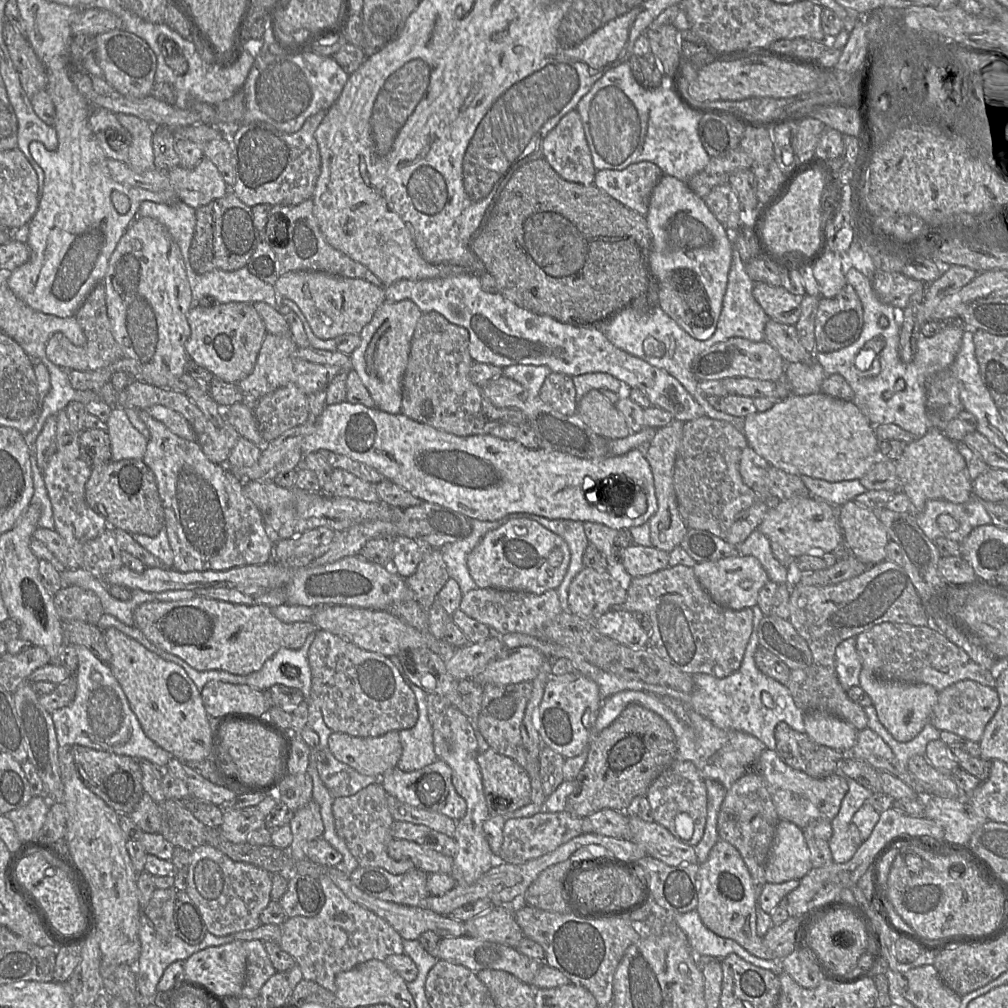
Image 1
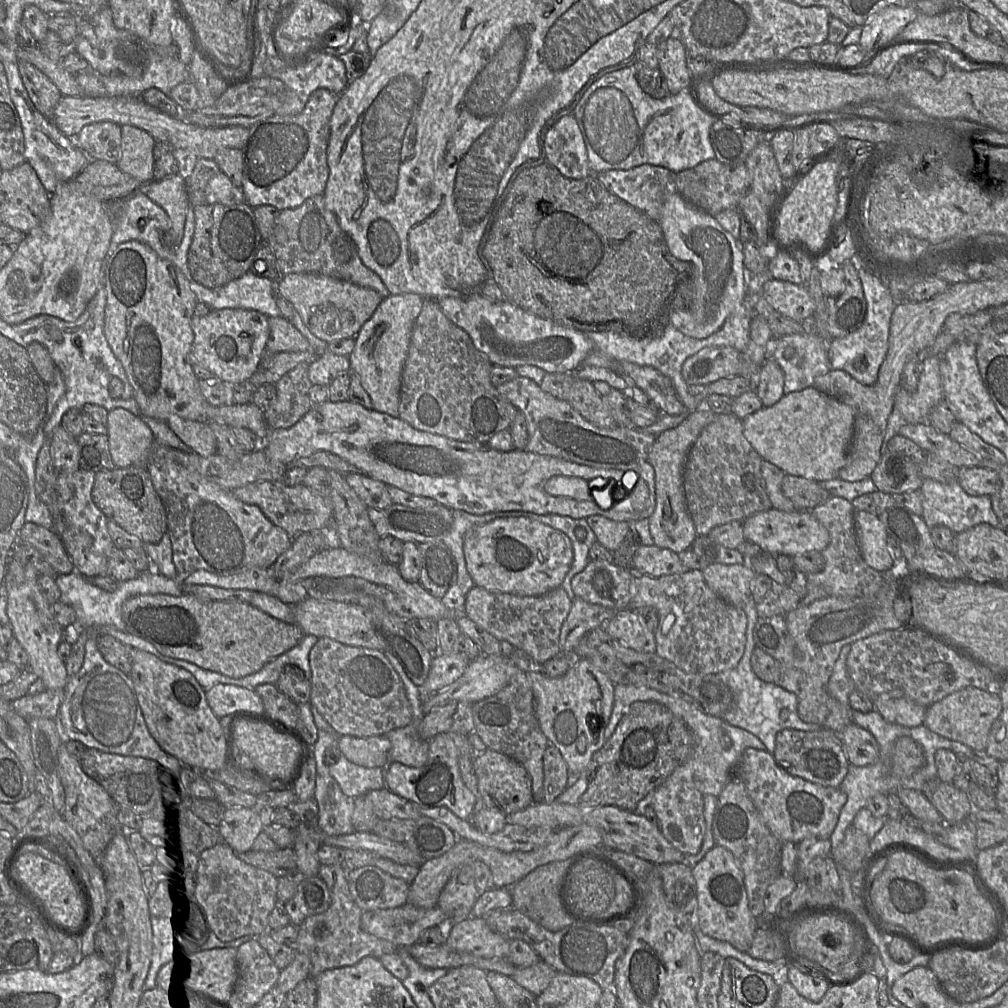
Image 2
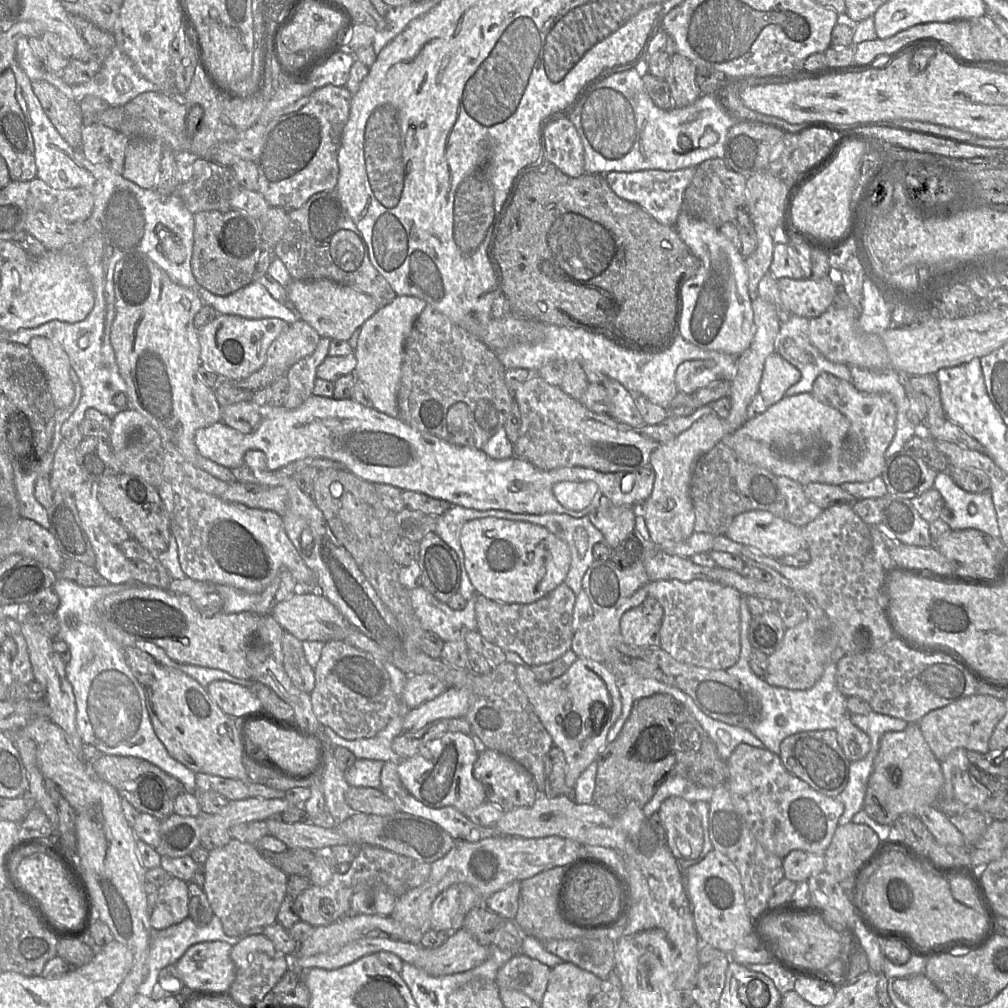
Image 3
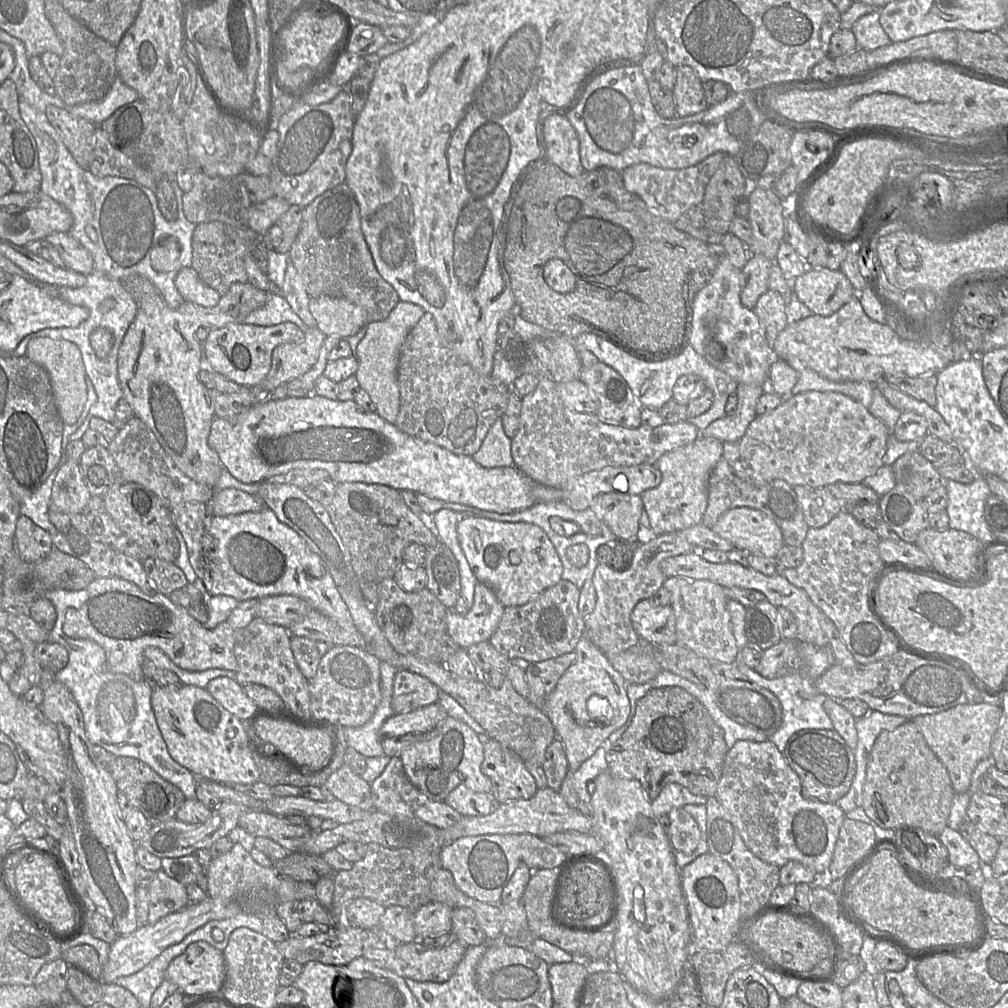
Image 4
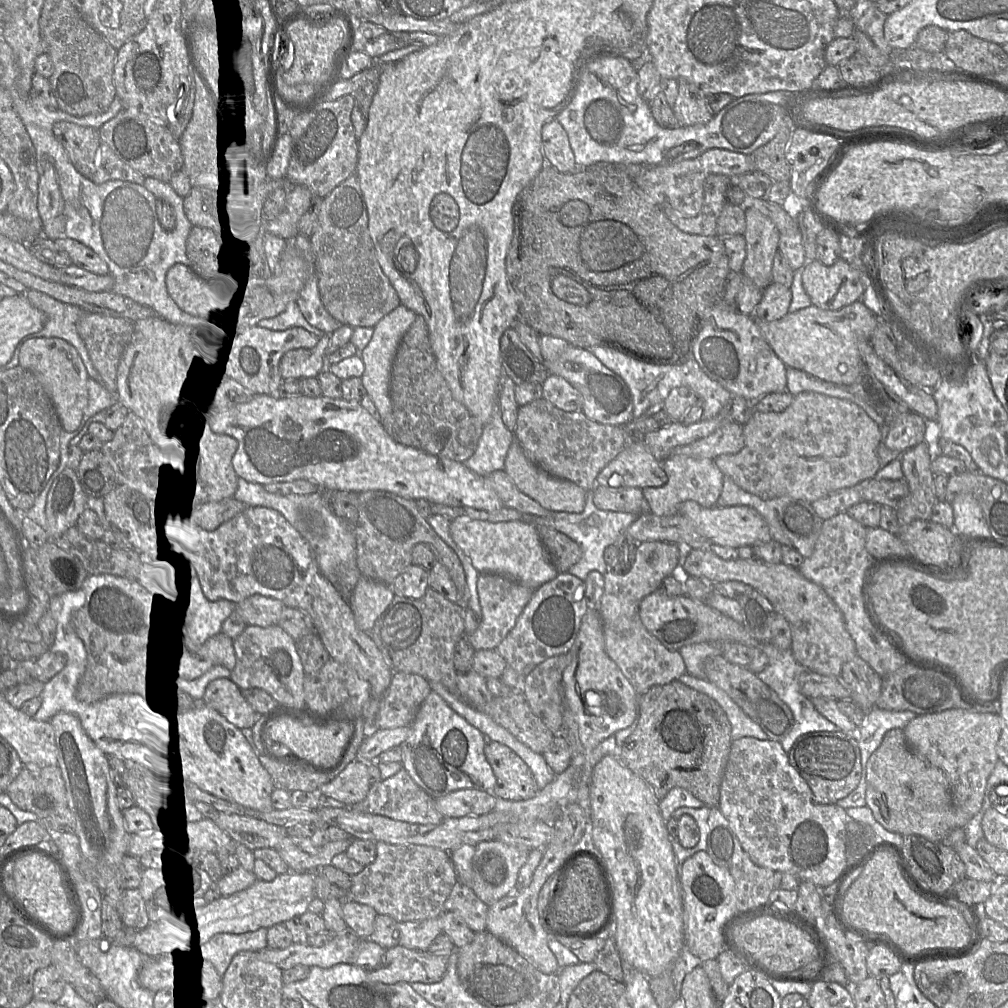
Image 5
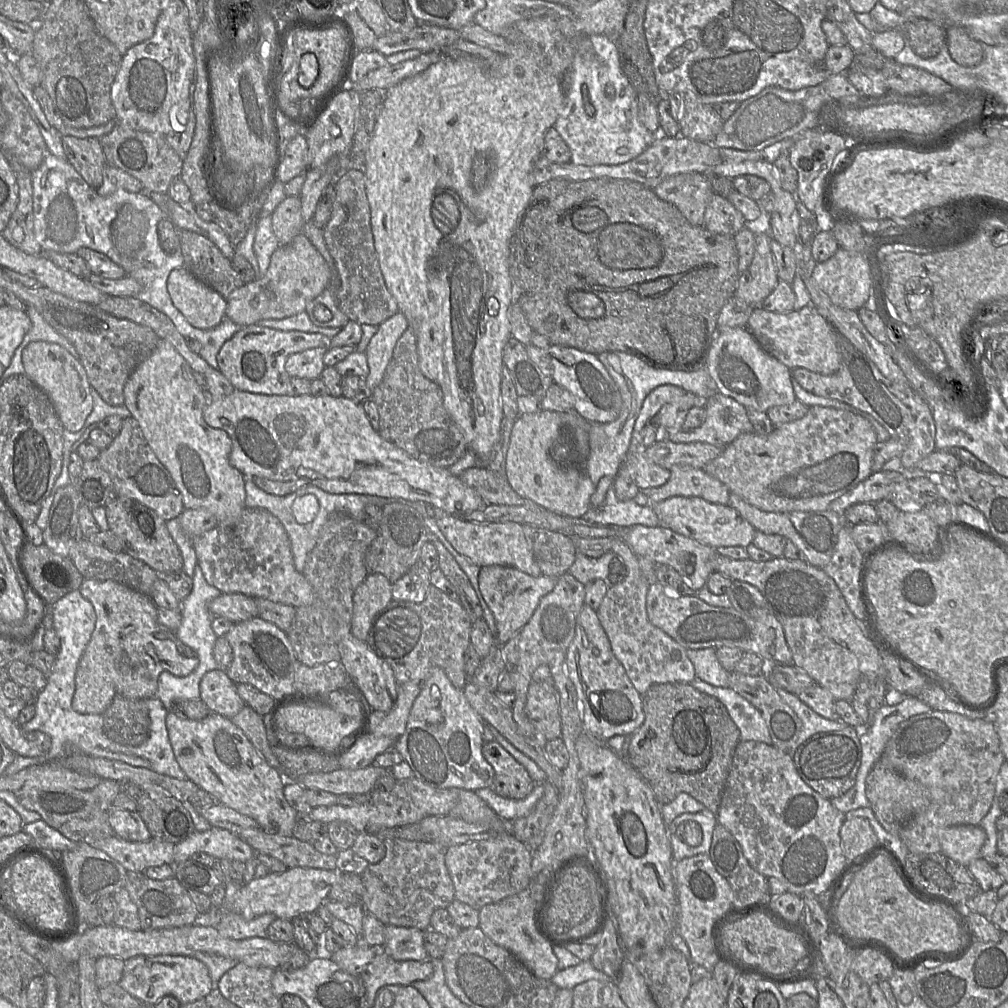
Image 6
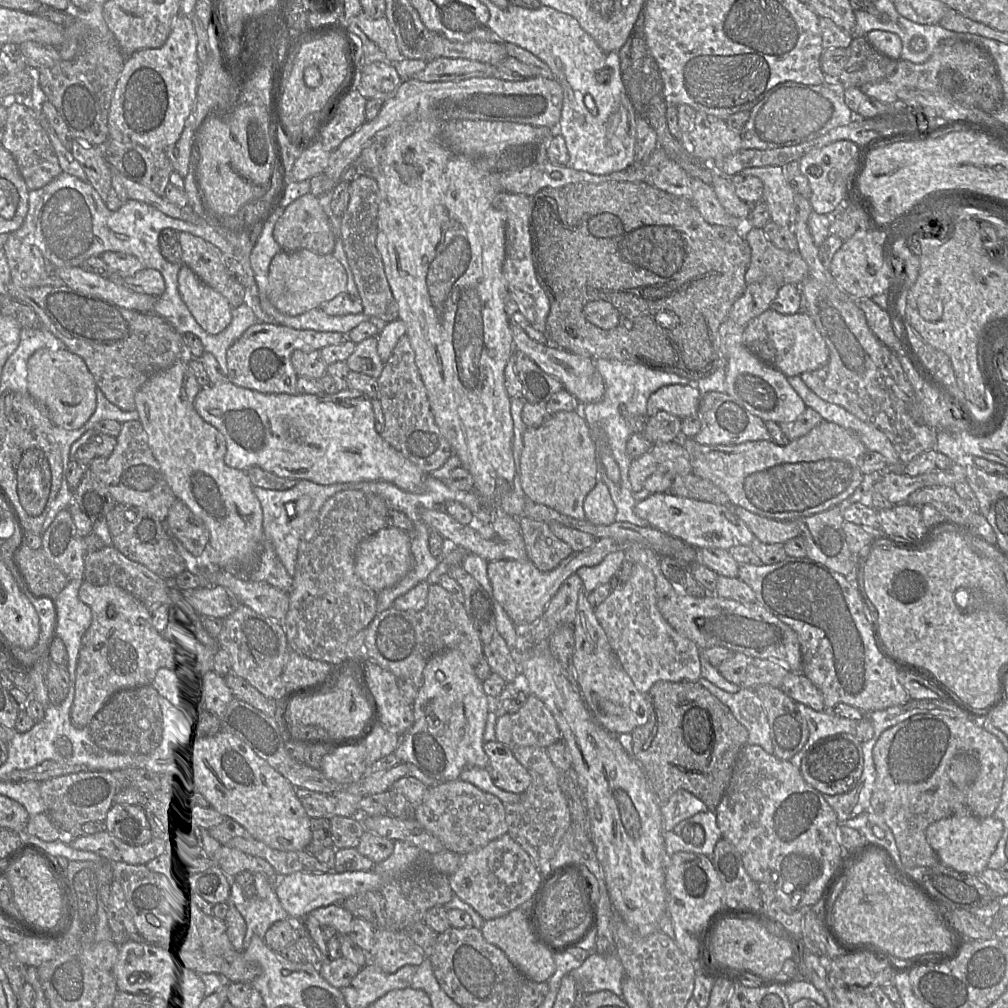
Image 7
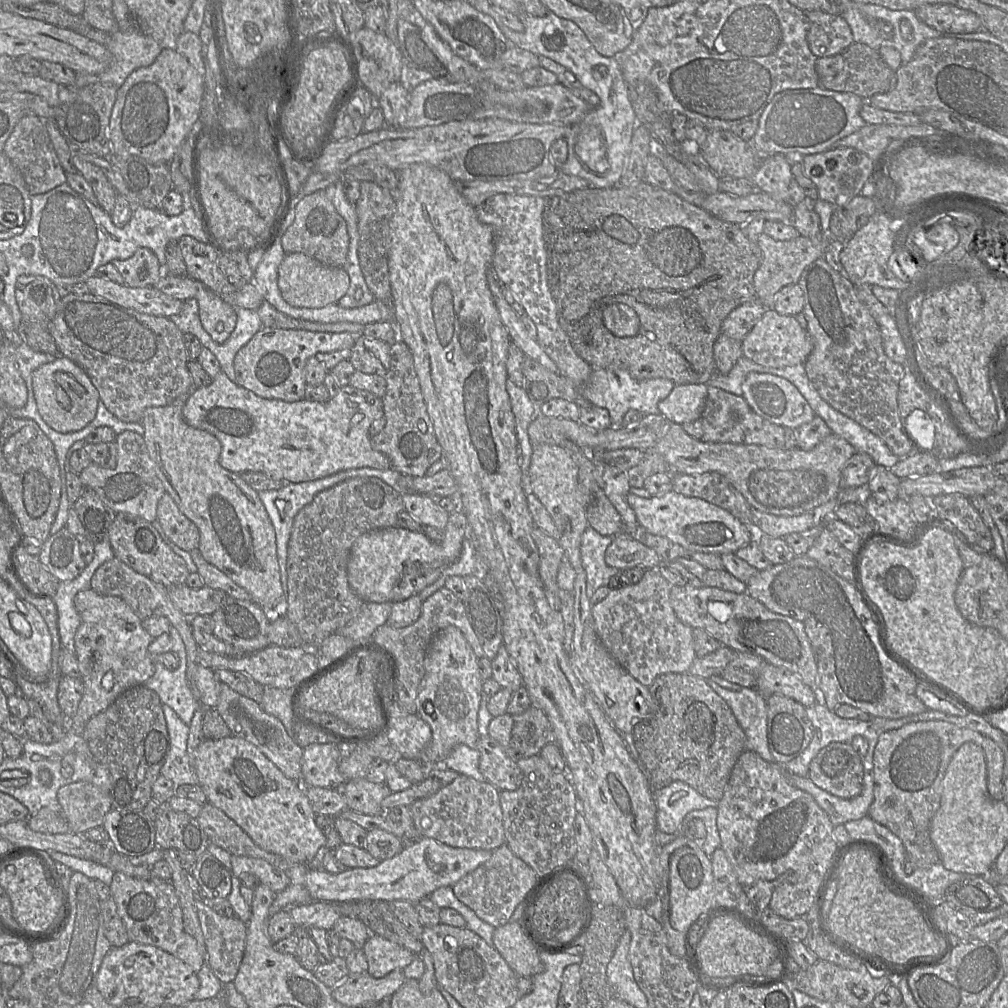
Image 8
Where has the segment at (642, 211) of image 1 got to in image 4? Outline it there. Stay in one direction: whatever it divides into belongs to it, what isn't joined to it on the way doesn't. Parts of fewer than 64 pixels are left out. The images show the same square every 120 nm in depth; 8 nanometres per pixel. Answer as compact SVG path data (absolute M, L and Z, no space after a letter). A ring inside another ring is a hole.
M716 152L695 166L679 170L663 169L646 163L635 164L621 171L623 184L627 191L638 196L651 211L673 223L702 201L709 180L726 156L726 153Z

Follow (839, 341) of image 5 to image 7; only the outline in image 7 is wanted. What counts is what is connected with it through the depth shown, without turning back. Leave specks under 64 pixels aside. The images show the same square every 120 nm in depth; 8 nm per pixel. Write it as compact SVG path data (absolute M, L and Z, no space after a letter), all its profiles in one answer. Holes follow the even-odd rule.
M772 309L764 311L744 327L743 344L760 360L787 377L820 369L829 360L829 349L806 311L795 314L781 314Z

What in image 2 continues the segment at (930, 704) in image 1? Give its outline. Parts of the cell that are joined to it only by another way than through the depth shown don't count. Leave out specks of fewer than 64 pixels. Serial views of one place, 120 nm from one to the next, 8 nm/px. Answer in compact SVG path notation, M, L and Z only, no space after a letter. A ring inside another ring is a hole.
M883 693L871 699L874 711L893 724L917 727L923 724L927 708L896 693Z

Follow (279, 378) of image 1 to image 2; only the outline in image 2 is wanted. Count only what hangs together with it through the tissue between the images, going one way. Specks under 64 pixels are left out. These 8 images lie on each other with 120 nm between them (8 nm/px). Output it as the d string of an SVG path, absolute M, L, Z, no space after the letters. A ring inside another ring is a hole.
M325 351L310 363L308 376L313 385L329 386L339 375L350 372L348 356L334 355Z

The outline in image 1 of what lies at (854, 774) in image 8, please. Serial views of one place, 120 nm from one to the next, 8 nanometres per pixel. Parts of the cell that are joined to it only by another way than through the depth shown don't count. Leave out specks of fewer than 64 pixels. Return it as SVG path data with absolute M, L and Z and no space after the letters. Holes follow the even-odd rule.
M781 722L775 729L776 752L790 767L813 778L825 778L839 772L847 753L817 744Z

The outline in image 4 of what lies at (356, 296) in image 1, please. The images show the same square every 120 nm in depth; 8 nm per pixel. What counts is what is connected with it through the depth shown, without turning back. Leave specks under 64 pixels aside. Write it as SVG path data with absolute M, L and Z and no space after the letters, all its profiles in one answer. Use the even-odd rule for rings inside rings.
M330 296L310 297L309 310L317 323L317 327L326 336L337 334L342 338L348 338L368 324L365 309L344 298Z

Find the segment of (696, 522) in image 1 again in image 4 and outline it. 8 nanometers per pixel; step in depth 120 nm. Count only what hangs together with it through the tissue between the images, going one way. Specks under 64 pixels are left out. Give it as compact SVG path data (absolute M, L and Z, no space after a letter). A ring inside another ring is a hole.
M721 457L708 479L708 503L701 523L711 528L719 517L730 509L750 507L762 511L779 526L786 546L800 547L807 535L807 525L801 504L793 487L783 479L774 479L764 484L752 484L739 478L725 458Z

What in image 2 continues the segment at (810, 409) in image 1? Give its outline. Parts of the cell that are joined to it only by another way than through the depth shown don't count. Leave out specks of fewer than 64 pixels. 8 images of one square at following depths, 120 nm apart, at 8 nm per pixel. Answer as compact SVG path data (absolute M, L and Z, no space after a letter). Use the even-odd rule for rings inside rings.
M807 387L782 396L773 406L762 407L742 419L743 434L763 460L766 460L785 474L800 476L808 480L833 480L845 465L854 430L853 409L814 387Z

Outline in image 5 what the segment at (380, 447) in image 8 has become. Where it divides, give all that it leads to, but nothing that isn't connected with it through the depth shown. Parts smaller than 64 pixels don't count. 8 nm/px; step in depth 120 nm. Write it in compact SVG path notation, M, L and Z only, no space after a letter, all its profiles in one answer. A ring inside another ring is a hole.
M417 315L415 321L404 334L396 352L391 373L390 397L391 413L387 418L381 419L381 422L396 442L461 463L464 463L475 453L485 424L474 417L462 403L453 397L446 380L438 370L436 357L429 340L428 326L421 315Z

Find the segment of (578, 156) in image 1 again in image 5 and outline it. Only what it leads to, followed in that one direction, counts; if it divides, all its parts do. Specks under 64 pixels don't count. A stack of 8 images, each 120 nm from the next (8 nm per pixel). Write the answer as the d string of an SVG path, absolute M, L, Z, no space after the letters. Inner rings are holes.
M557 119L546 122L542 128L542 150L546 165L562 173L577 169L567 132Z

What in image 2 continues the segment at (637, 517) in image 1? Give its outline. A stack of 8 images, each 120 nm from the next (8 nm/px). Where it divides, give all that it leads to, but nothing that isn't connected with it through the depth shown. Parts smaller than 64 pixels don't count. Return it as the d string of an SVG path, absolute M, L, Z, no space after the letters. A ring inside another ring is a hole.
M327 400L313 405L311 410L292 427L269 429L268 436L260 443L271 461L285 465L299 458L308 457L318 451L333 453L357 467L365 475L382 481L388 486L395 486L416 496L432 498L438 504L452 510L463 510L475 515L501 511L526 511L539 515L567 516L573 519L587 519L590 516L600 515L613 521L632 523L641 519L648 519L654 512L656 505L655 473L654 468L647 460L641 462L633 470L639 476L633 490L621 500L614 500L612 506L604 510L600 509L591 499L577 501L567 497L549 495L544 490L544 485L547 480L554 476L577 477L590 482L591 491L597 489L598 492L605 491L608 495L609 489L612 493L613 491L618 493L621 478L627 470L597 469L526 450L514 449L509 452L501 452L492 449L488 444L456 441L441 435L417 430L399 417L394 418L374 409L368 410L362 405L349 400L343 402Z

